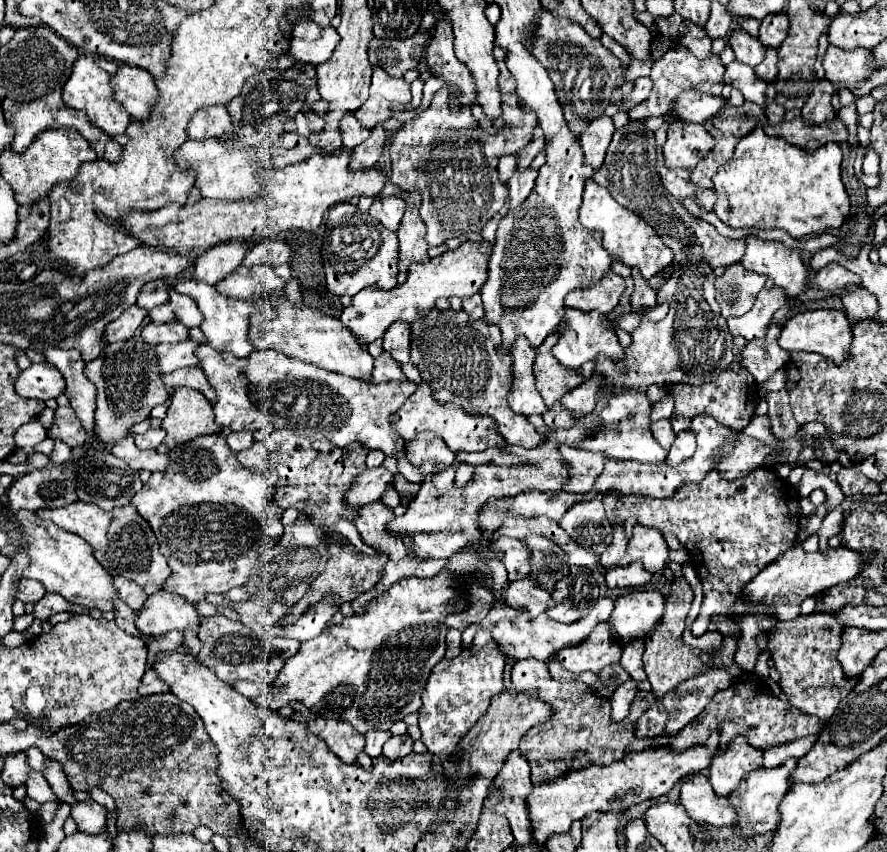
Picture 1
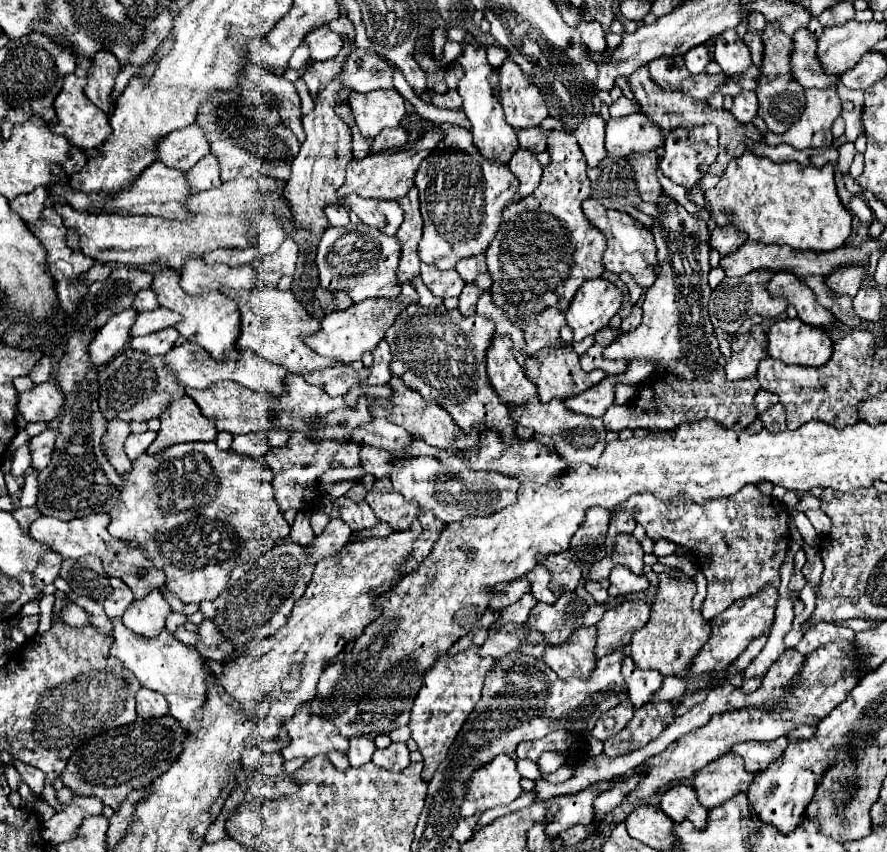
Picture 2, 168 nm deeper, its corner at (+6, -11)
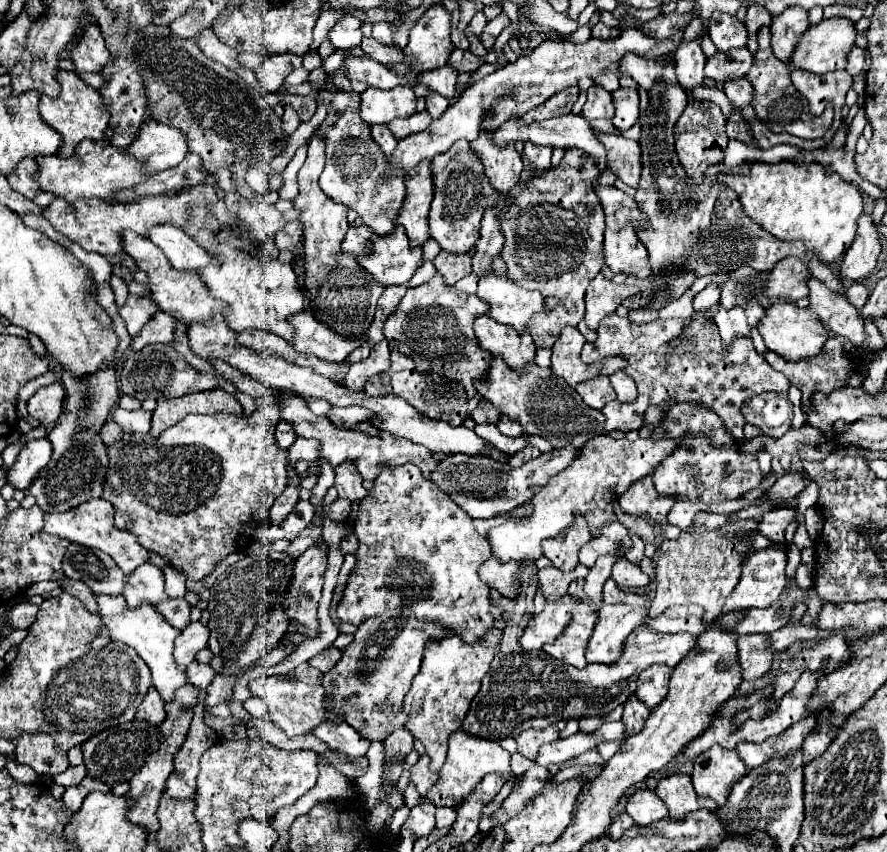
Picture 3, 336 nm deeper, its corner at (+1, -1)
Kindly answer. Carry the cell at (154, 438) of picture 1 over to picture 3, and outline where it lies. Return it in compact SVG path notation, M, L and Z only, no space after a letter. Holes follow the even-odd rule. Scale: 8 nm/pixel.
M116 407L112 417L114 417L116 423L120 423L124 427L126 433L142 433L144 435L150 429L150 417L152 417L152 413L144 411L144 409L124 411L124 409Z

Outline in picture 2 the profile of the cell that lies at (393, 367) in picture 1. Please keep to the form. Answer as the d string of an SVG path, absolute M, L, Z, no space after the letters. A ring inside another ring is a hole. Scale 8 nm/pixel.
M349 365L327 367L321 371L313 371L311 375L303 375L307 383L321 387L329 397L343 397L353 385L361 385L359 381L369 375L369 369L361 369L355 373Z

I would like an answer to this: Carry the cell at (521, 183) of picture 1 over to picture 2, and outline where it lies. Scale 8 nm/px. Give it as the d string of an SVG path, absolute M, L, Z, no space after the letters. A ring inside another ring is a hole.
M517 149L509 161L509 171L519 179L519 197L527 197L541 179L541 165L537 155L527 149Z

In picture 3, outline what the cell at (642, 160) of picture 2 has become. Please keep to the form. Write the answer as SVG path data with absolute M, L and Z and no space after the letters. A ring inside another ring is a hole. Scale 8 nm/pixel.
M598 133L598 139L606 145L608 167L618 173L618 177L632 187L638 187L642 173L642 149L638 141L626 139L622 135Z

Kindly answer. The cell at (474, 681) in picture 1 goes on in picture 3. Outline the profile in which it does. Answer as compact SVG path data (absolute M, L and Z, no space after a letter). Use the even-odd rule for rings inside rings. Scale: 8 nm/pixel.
M488 633L484 639L468 645L462 637L446 637L442 641L434 641L424 651L422 667L412 681L412 689L404 697L404 713L408 717L406 727L412 731L416 739L420 739L430 755L430 769L438 773L446 761L448 737L460 729L472 697L476 697L480 689L482 677L490 669L490 661L498 651L502 633Z

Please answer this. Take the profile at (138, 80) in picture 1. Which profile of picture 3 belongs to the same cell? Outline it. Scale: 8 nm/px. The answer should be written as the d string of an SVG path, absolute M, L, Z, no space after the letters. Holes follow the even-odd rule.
M88 25L86 35L80 39L72 51L72 61L76 63L76 73L100 73L110 63L110 51L104 45L104 37L98 25Z

